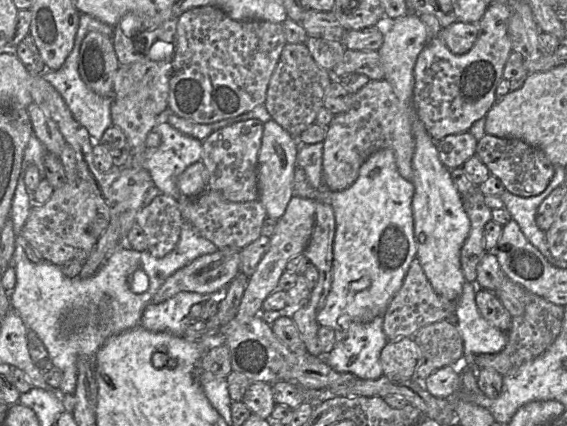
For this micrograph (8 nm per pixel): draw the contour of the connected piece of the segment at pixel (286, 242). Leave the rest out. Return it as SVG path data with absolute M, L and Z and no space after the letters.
M295 195L291 198L285 213L277 222L267 252L262 257L255 272L249 277L235 320L243 323L259 315L264 300L278 289L279 280L286 270L288 261L294 256L303 254L315 225L315 204L316 202L307 198Z

